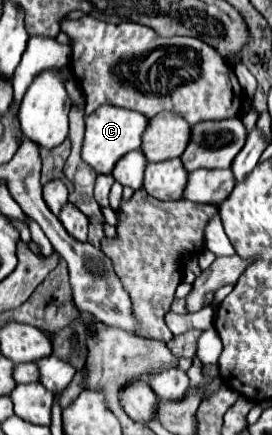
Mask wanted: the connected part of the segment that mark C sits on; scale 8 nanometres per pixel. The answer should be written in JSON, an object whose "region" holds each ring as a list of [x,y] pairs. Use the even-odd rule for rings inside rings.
{"region":[[[102,105],[94,113],[84,117],[86,131],[84,131],[84,143],[82,143],[82,161],[88,163],[96,173],[110,173],[114,169],[114,161],[118,161],[128,151],[140,149],[142,131],[146,129],[148,119],[144,115],[138,115],[136,111],[114,107],[114,105]]]}

